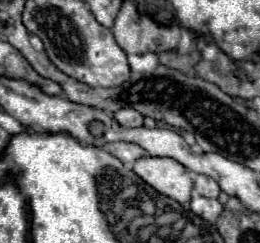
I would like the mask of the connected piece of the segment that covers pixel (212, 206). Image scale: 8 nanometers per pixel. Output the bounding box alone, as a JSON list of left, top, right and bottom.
[190,195,222,223]

